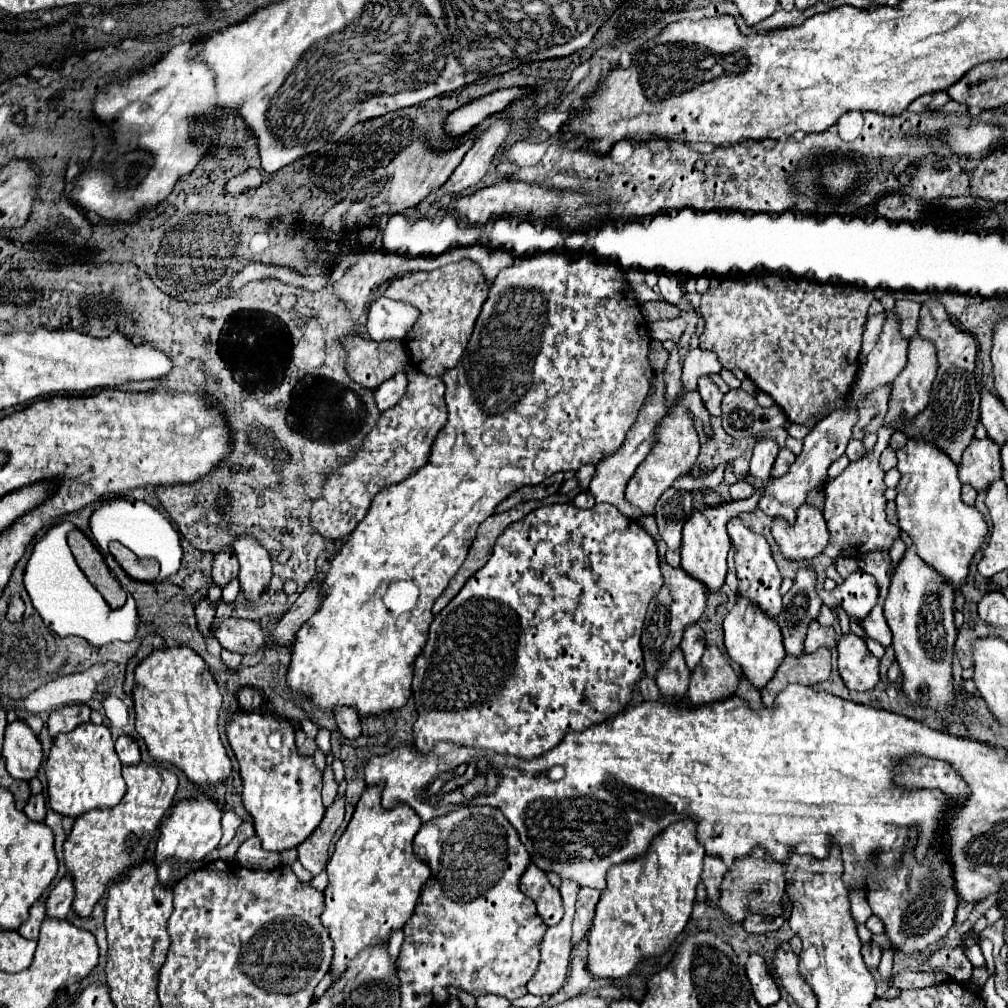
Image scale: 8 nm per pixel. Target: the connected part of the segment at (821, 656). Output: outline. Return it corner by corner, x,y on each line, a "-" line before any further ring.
818,648
812,654
804,656
786,656
776,670
776,674
770,678
770,682
760,690
762,692
762,704
768,708
772,706
776,694
790,682
798,682
804,686
816,686
830,676
830,650

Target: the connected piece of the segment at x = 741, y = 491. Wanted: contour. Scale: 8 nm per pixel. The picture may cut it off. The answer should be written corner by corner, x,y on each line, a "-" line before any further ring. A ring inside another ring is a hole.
738,480
736,484
730,486
730,498
732,498
732,500
744,500
744,498
750,498
752,494
754,494
752,486
748,486
748,484
742,482
742,480

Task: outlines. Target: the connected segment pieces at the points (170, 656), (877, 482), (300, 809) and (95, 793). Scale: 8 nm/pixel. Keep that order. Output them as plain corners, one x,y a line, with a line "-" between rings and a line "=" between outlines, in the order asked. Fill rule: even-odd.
188,646
158,648
134,670
136,730
154,760
178,766
196,788
220,784
230,776
232,764
218,734
222,696
208,664
=
888,426
878,428
878,440
874,448
860,460
850,462
844,472
840,472
836,478
828,478
824,484
826,492
826,504
824,504
824,518
828,522
830,530
830,542
824,548
826,556
838,558
838,556
854,556
862,558
874,550
890,548
894,540
900,536
900,528
890,524
886,520
886,498
884,498
884,470
880,468
880,452
888,446
890,434
894,430
-
846,546
846,548
842,548
=
236,712
226,722
226,736
240,764
242,778
242,804
252,816
256,836
262,840
264,850
284,852
296,848
324,818
324,805
320,798
322,772
314,766
312,756
300,756
294,742
294,724
286,718
264,712
-
280,732
282,746
272,750
268,736
=
84,722
72,732
56,736
44,764
52,810
62,816
76,818
92,808
114,808
126,794
126,782
120,768
122,762
114,750
112,734
104,724
96,726
92,722

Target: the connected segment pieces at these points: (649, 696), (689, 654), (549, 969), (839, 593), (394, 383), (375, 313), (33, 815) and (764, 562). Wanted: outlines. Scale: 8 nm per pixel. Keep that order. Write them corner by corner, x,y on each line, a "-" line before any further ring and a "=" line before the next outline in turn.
644,674
644,676
640,678
638,686
640,686
640,692
642,692
644,700
658,700
658,698
660,698
660,690
658,690
656,682
654,682
650,676
=
690,624
686,628
688,630
684,630
680,648
684,652
688,668
694,670
696,664
700,662
700,658
702,658
702,652
704,652
704,646
706,646
706,634
704,634
704,630
698,624
=
562,880
560,884
560,894
562,894
562,900
564,900
564,918
556,924
556,926
550,926
544,934
544,940
542,940
542,960
540,960
540,966
536,970
536,974
532,976
532,980
528,982
528,992
530,994
536,994
536,996
544,996
544,994
556,994
564,980
566,980
566,970
568,970
568,962
570,962
570,952
572,952
572,918
574,918
574,904
576,904
576,892
578,892
578,884
572,882
572,880
=
856,570
848,578
844,578
842,586
836,586
832,594
836,596
836,600
840,602
840,606
848,616
862,620
874,608
878,598
878,588
874,576
=
398,372
390,380
386,380
380,388
376,388
376,396
374,396
376,408
380,412
388,410
392,404
398,402
398,398
404,396
404,390
406,390
406,374
=
376,298
368,306
366,332
372,340
402,340
410,326
418,318
418,310
406,302
396,302
390,298
=
32,794
24,806
24,812
30,820
44,820
46,816
46,802
42,794
=
730,518
726,524
728,536
736,548
736,576
738,576
738,592
756,602
770,618
776,618
782,610
782,596
780,596
780,582
782,576
778,572
778,566
770,554
770,544
762,534
752,532
740,518

